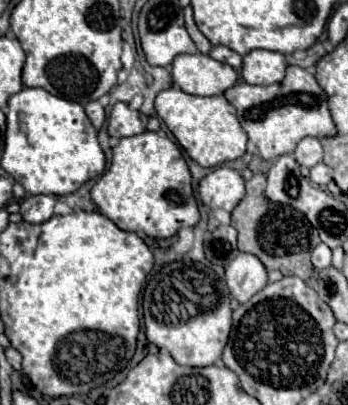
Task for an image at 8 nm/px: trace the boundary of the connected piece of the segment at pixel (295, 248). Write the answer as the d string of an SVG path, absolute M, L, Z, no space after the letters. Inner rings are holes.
M255 173L245 183L245 197L231 213L231 225L239 233L239 251L251 253L259 257L267 271L277 269L283 275L297 275L309 281L311 269L311 251L321 243L317 229L301 215L297 209L289 205L271 203L265 195L265 175Z

